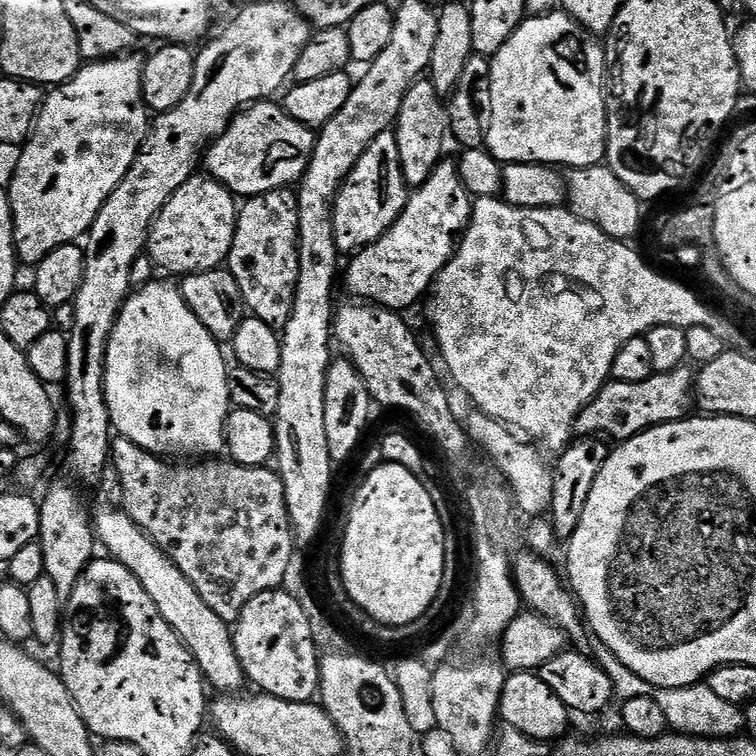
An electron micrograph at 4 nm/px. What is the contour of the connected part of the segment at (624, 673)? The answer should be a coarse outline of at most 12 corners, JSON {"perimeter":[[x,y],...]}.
{"perimeter":[[604,643],[594,659],[617,701],[654,698],[673,733],[736,738],[741,705],[707,682],[654,688]]}

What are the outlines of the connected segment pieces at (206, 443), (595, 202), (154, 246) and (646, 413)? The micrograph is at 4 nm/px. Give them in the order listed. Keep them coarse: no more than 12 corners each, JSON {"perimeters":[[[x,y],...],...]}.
{"perimeters":[[[179,287],[124,301],[113,429],[161,458],[225,451],[230,364]],[[603,163],[571,169],[578,219],[628,242],[642,202]],[[204,174],[178,186],[147,255],[177,278],[217,271],[238,200]],[[697,373],[609,379],[575,435],[623,442],[693,411]]]}

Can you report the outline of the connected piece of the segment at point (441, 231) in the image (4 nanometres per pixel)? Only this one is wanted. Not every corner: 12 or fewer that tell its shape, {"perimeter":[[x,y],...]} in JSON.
{"perimeter":[[445,158],[402,214],[347,261],[360,302],[407,313],[472,221]]}

